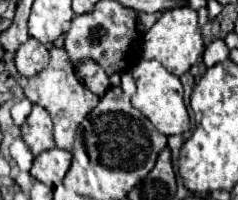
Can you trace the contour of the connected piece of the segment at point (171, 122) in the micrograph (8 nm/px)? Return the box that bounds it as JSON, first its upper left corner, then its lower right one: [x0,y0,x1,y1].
[132,59,190,135]

